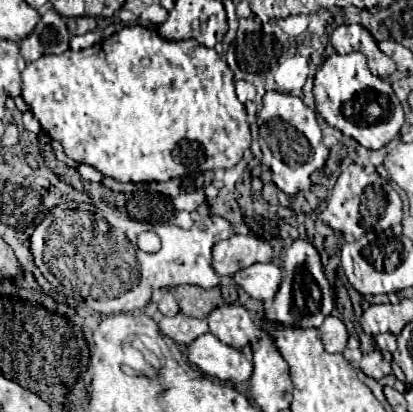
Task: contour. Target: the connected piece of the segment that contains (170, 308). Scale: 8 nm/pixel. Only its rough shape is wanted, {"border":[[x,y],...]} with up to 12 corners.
{"border":[[170,291],[158,303],[164,315],[176,315],[178,303]]}

